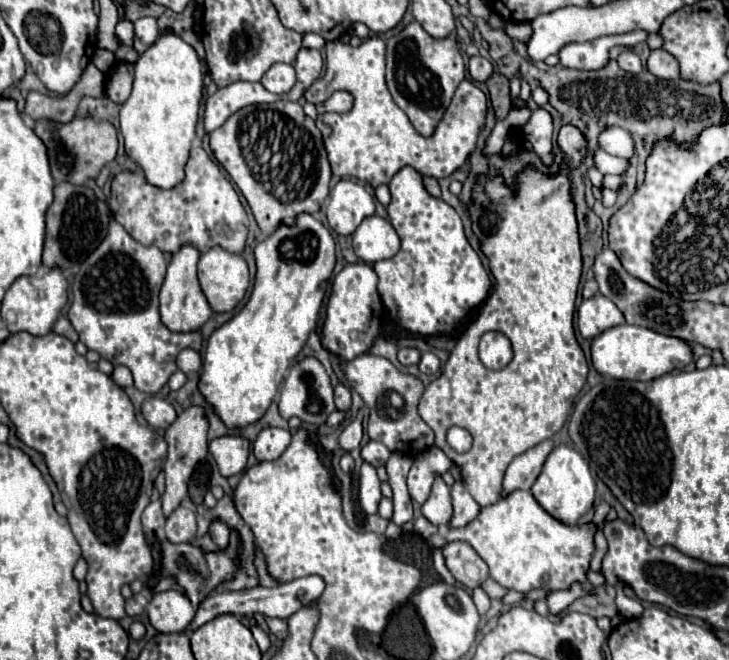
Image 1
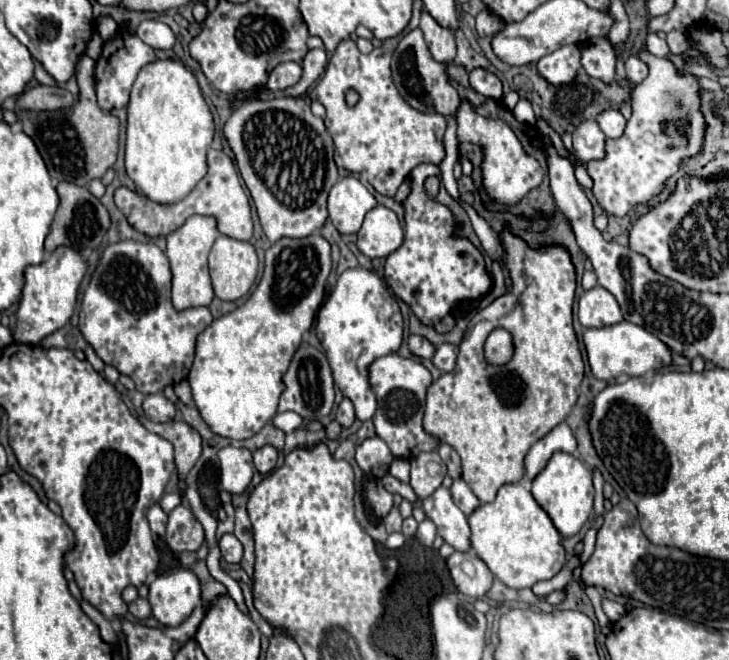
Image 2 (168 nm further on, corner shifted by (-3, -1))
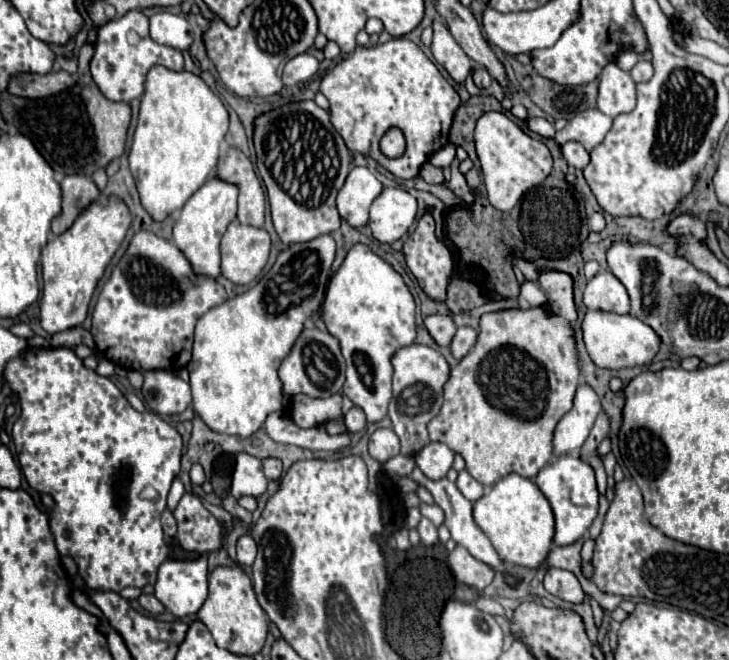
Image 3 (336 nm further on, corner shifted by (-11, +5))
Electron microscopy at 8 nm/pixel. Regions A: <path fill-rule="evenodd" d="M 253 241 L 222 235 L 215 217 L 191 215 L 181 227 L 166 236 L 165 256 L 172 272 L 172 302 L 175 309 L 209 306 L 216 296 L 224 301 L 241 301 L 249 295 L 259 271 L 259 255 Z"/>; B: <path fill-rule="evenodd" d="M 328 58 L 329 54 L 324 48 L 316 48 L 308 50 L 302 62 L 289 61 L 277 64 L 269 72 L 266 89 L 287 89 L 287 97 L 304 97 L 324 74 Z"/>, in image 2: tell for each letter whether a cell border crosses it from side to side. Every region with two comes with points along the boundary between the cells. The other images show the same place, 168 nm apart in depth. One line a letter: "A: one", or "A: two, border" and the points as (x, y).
A: two, border (221, 235), (212, 243), (207, 255), (207, 270), (214, 295)
B: two, border (300, 62), (302, 69), (300, 79), (287, 89)

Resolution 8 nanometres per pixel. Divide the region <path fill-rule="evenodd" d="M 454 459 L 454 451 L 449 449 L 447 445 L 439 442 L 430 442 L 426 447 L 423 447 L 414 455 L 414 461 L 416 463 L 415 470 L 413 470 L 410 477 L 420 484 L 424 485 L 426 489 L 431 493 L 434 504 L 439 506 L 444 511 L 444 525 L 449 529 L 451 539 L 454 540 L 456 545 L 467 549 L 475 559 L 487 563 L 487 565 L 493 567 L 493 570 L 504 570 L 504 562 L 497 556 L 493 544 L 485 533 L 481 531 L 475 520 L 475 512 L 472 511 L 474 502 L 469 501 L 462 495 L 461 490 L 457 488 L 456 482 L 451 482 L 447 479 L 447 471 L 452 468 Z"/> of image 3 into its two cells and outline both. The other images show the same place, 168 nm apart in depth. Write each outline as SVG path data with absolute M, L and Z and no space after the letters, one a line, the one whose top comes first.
M430 442L414 455L418 469L431 481L438 481L447 476L447 471L452 468L454 451L447 445L439 442Z
M415 467L412 475L410 476L413 480L420 484L424 485L426 489L431 493L434 504L439 506L444 511L444 525L446 525L447 529L449 529L451 539L454 540L456 545L467 549L475 559L479 559L479 561L483 561L483 563L487 563L487 565L493 567L493 570L504 570L504 562L502 562L501 558L497 556L495 548L493 548L493 544L485 533L481 531L479 526L475 520L475 512L472 511L474 502L469 501L469 499L465 498L462 495L461 490L457 488L456 482L451 482L451 480L443 477L443 479L439 479L438 481L431 481L428 477L423 475L423 472Z

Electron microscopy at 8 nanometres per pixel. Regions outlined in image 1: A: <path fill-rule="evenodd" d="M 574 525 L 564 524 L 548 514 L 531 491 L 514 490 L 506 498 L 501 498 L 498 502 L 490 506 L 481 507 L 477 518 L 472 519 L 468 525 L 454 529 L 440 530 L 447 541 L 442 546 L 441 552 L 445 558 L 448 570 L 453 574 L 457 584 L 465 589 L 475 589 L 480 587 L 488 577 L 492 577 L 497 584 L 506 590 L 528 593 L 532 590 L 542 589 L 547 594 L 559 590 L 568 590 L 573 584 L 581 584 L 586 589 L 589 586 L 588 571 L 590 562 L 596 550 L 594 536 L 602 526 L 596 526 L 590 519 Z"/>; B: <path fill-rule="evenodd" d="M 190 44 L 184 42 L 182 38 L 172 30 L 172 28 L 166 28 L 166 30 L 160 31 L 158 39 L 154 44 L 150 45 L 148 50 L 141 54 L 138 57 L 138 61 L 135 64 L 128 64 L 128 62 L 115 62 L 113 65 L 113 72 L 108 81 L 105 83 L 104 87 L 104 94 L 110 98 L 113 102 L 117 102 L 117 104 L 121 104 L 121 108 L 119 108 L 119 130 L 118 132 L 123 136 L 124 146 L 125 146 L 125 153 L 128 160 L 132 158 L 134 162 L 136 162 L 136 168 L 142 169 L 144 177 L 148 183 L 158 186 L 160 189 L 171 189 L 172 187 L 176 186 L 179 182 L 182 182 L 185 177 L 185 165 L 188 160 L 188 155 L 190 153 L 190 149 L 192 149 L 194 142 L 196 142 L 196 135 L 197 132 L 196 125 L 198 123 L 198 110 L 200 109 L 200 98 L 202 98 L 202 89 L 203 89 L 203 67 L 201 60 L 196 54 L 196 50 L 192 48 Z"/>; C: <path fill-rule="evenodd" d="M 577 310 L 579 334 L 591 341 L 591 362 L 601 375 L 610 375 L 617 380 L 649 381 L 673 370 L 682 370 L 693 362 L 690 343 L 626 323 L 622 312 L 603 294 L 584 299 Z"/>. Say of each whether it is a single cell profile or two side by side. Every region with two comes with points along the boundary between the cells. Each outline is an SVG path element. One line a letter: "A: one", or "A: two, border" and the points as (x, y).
A: two, border (447, 542), (464, 540), (485, 563), (489, 576)
B: two, border (134, 64), (132, 87), (128, 97), (121, 105)
C: two, border (625, 323), (605, 329), (590, 340)

